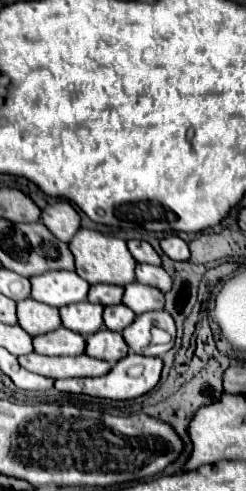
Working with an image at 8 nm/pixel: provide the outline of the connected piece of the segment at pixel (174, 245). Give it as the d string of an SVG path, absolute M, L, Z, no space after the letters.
M167 236L159 244L171 260L189 260L189 246L179 236Z

